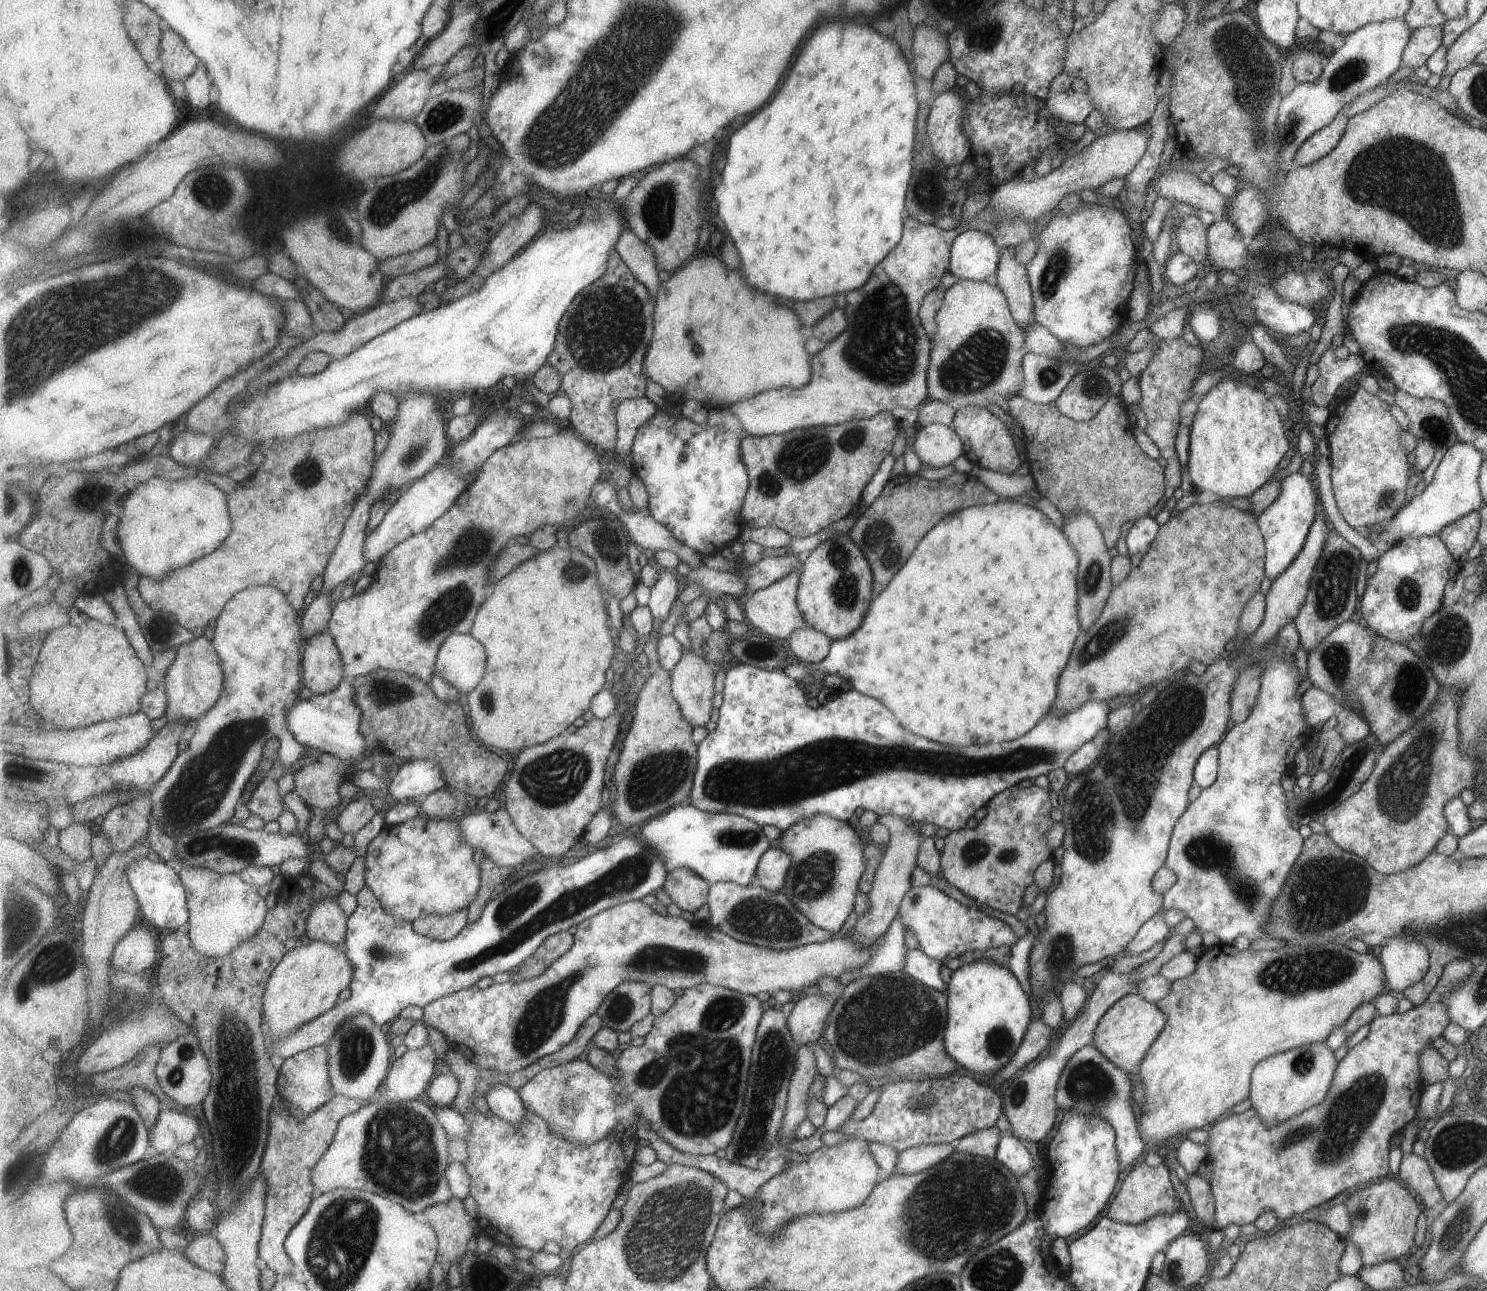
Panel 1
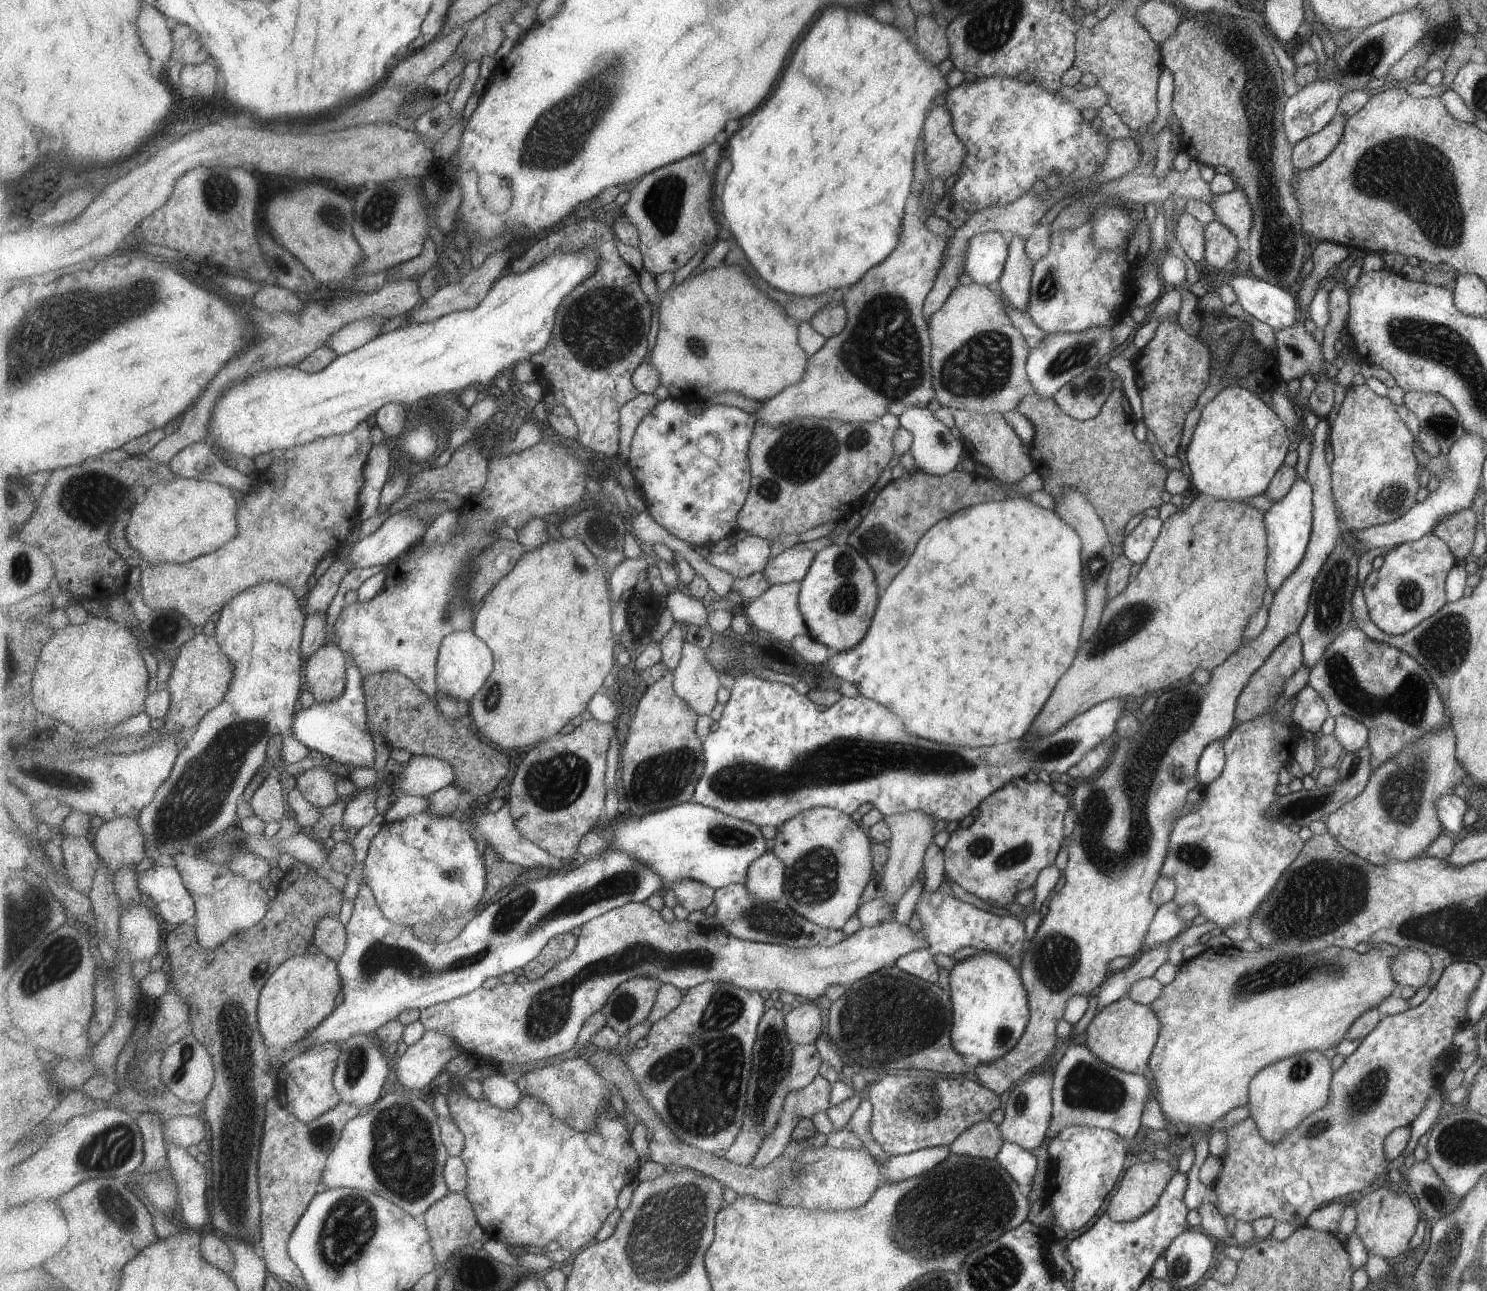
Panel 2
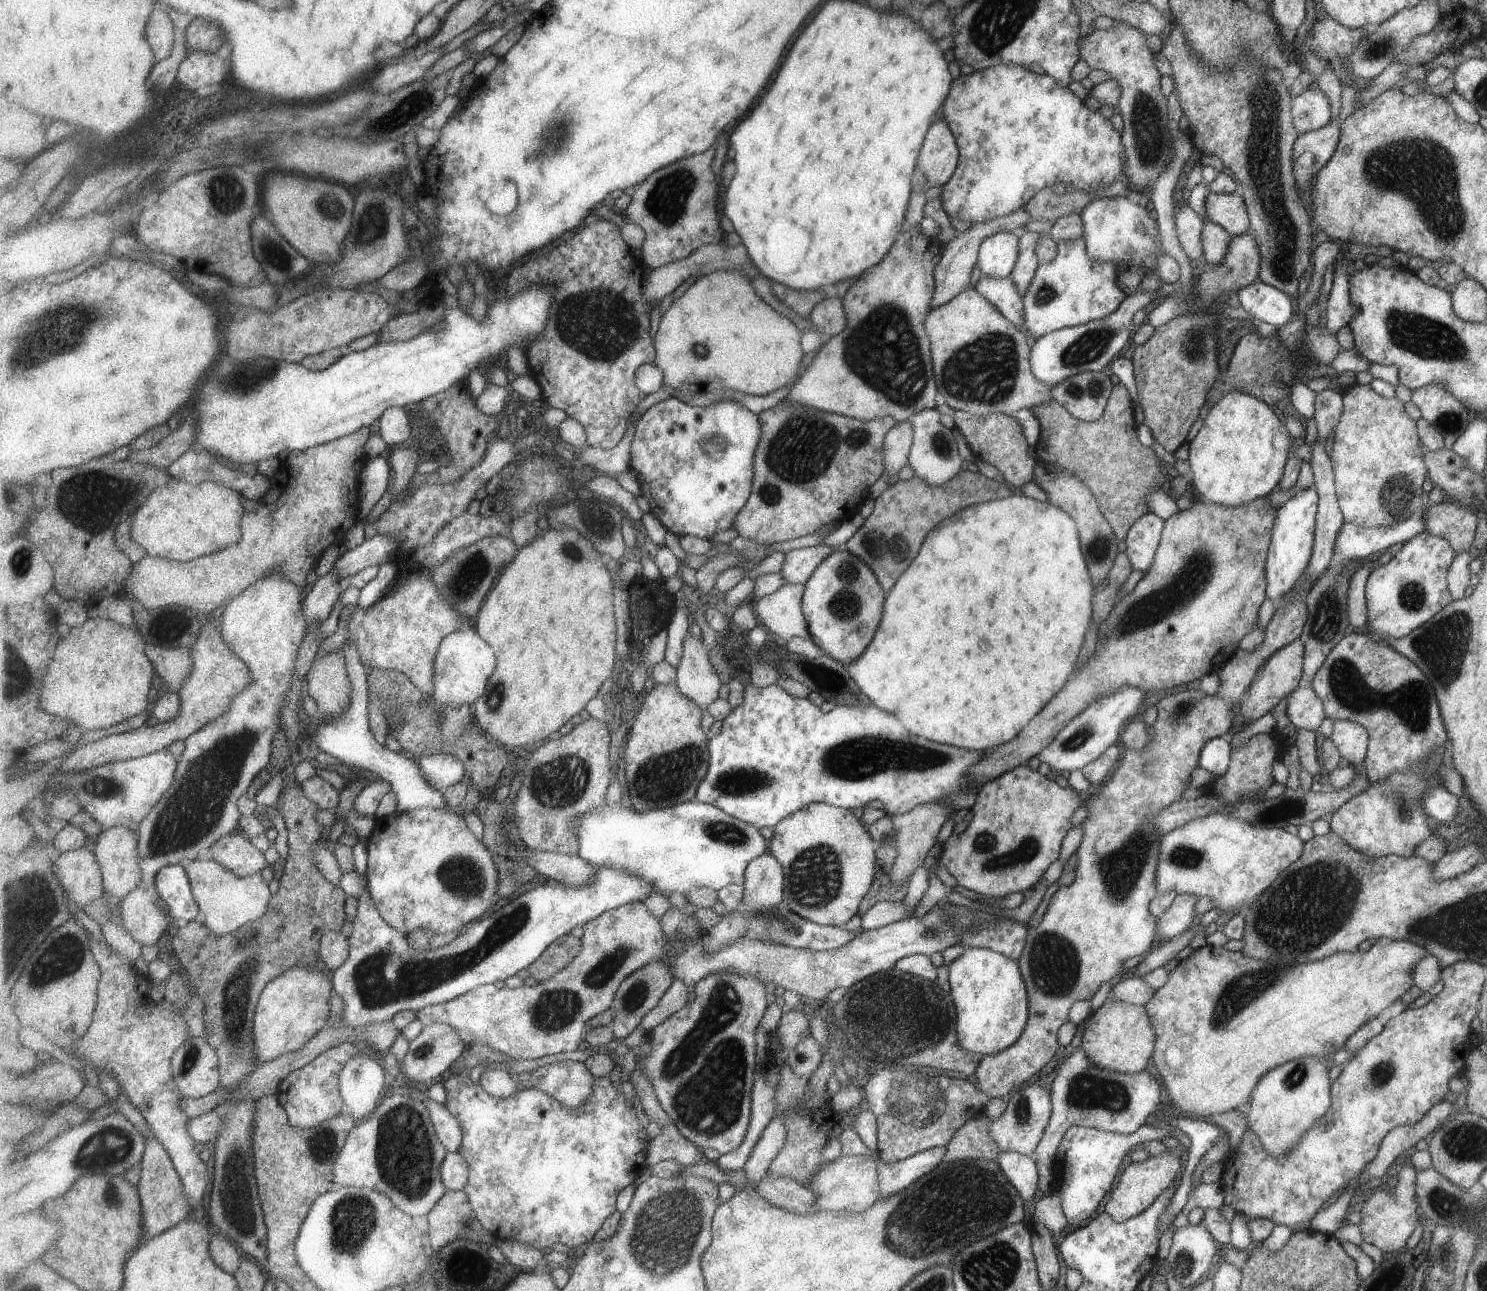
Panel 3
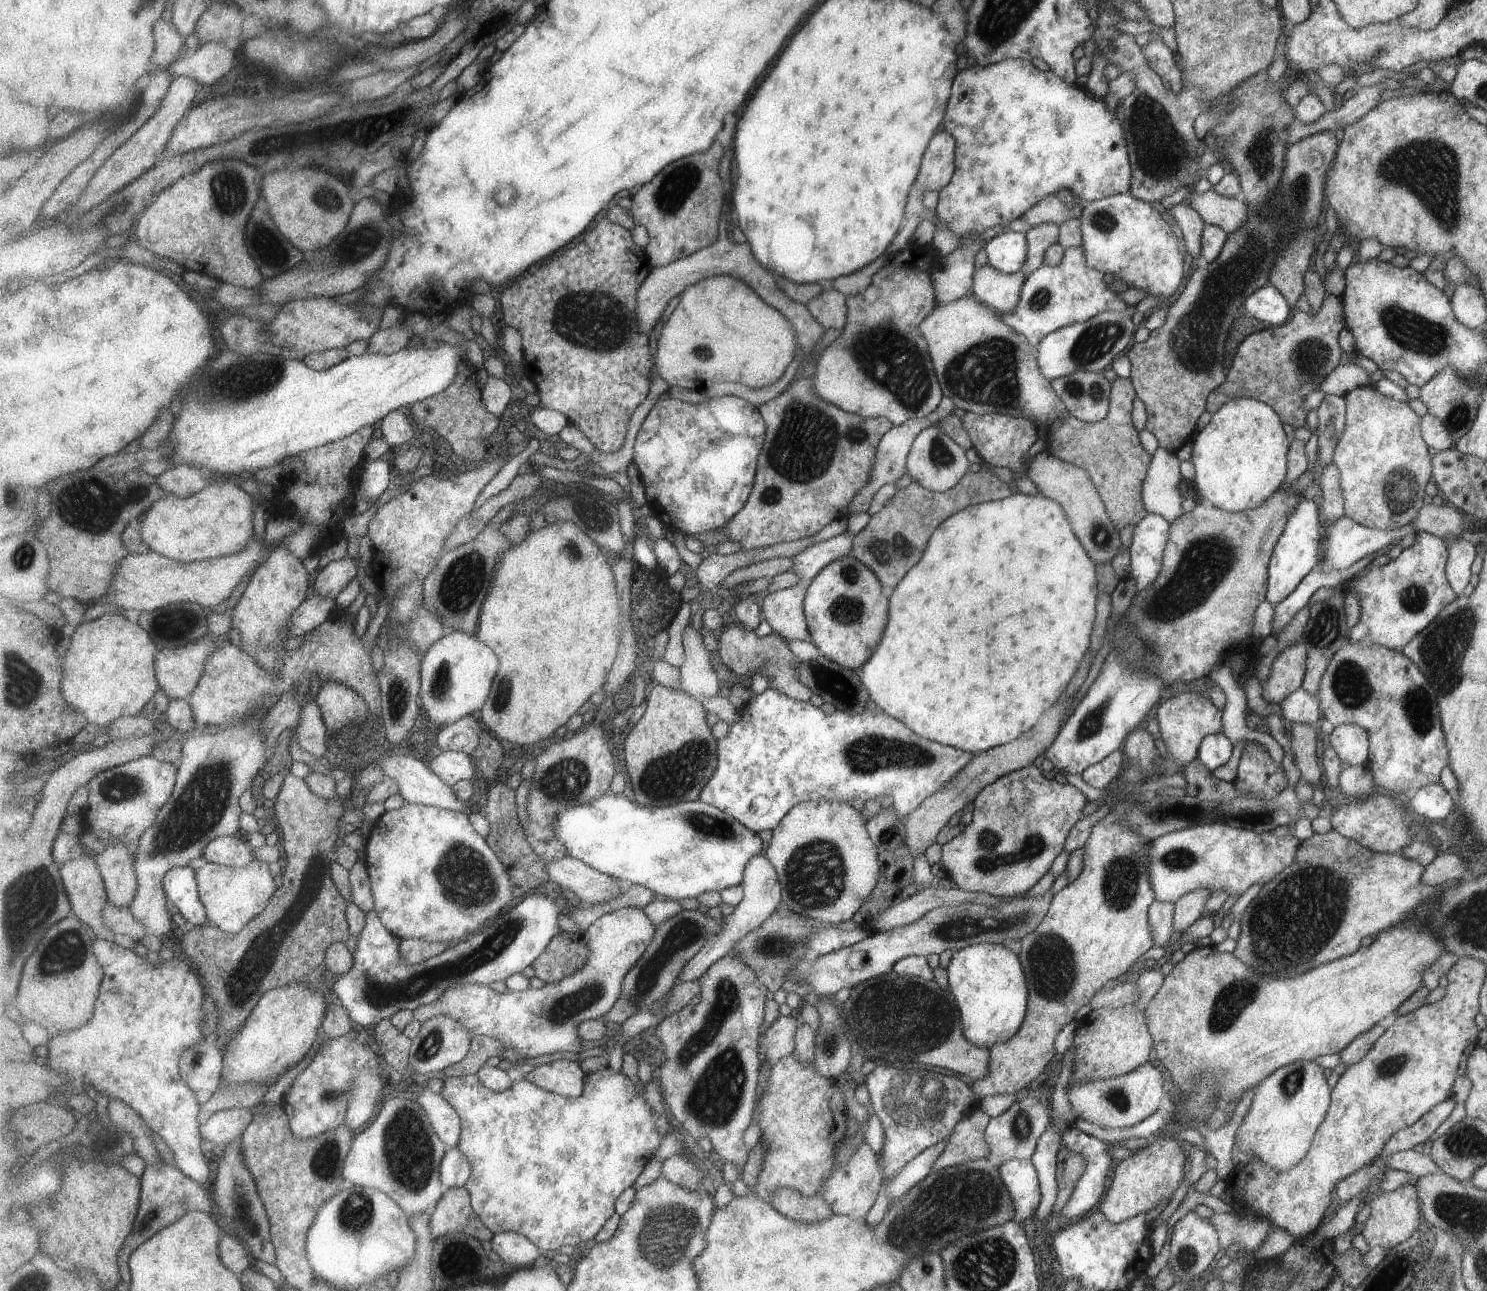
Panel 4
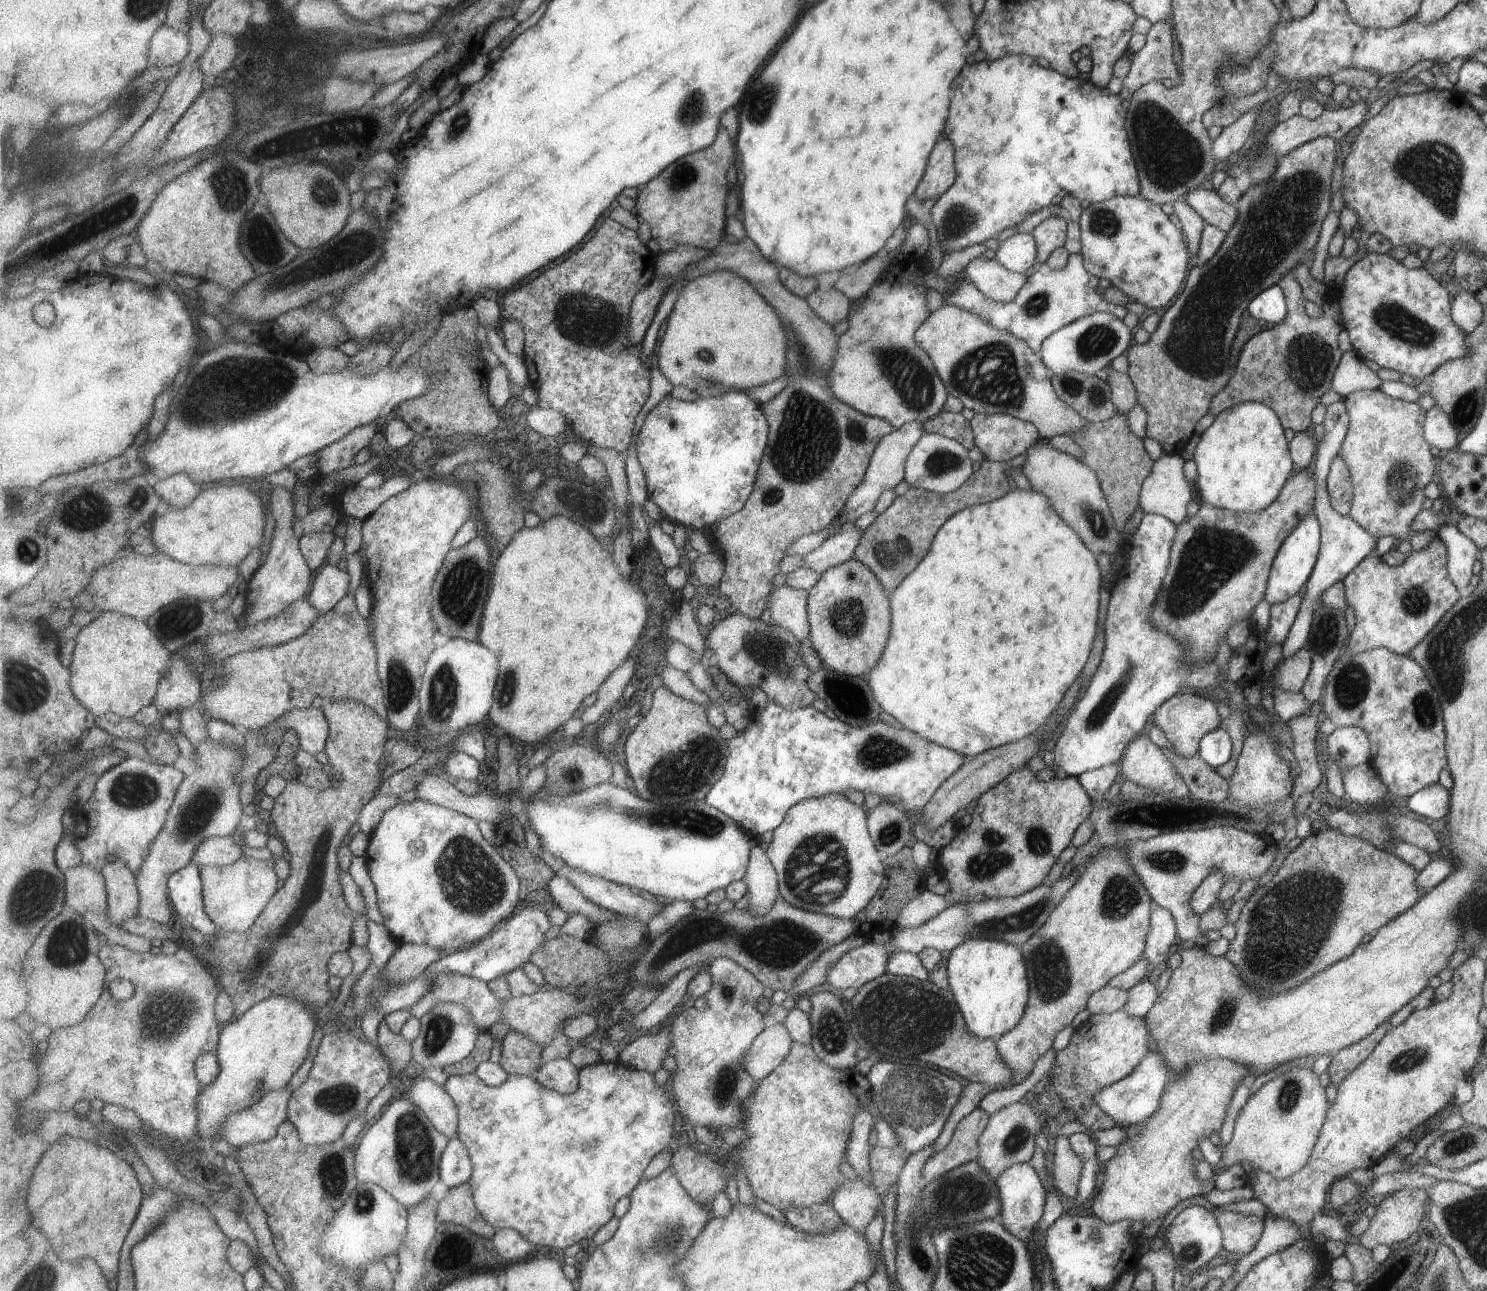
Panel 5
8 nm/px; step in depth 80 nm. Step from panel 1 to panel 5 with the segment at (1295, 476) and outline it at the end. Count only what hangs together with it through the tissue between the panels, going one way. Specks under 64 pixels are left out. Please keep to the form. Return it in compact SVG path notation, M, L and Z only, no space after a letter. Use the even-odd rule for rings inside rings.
M1314 512L1305 514L1299 520L1298 526L1287 534L1287 539L1279 546L1275 554L1273 565L1270 567L1269 581L1267 582L1267 594L1264 599L1269 605L1287 601L1293 594L1305 587L1310 575L1313 573L1315 558L1318 558L1317 548L1321 545L1321 528L1315 520Z

